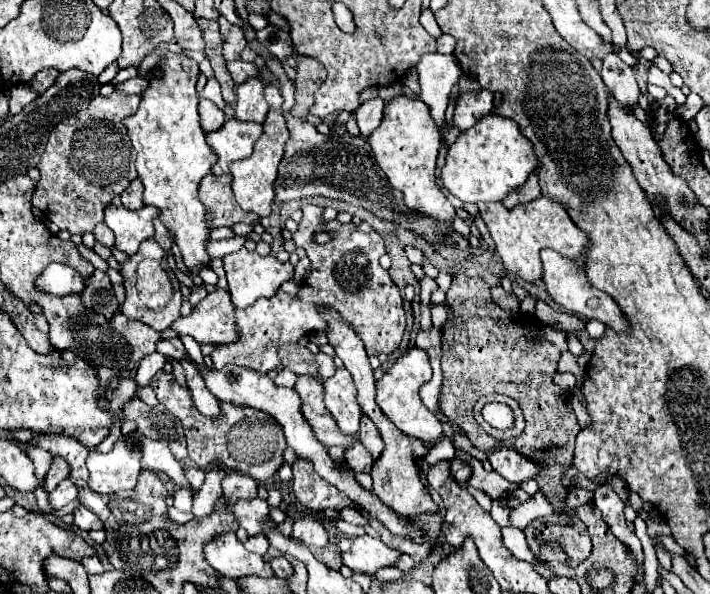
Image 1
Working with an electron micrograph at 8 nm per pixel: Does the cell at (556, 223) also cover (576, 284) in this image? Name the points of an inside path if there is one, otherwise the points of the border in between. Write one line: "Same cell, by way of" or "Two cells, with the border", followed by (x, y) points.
Two cells, with the border (541, 279), (543, 265), (540, 259), (540, 251), (542, 249), (553, 249), (568, 259), (582, 259)

